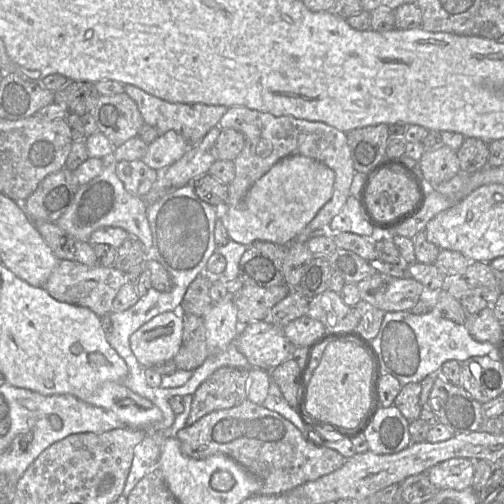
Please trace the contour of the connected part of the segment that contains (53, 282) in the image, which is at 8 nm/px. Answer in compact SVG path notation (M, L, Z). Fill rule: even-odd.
M58 260L44 288L58 301L86 307L103 317L110 314L115 296L126 283L125 273L115 267L87 266L76 261Z

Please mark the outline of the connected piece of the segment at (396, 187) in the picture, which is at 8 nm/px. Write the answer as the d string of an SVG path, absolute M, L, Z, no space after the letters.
M386 168L371 180L366 203L372 215L381 223L392 223L409 212L417 203L418 190L403 173Z

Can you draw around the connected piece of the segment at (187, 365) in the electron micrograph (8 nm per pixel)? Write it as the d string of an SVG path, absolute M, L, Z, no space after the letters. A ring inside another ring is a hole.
M181 313L183 320L182 343L173 358L178 370L194 371L208 357L206 328L203 317Z

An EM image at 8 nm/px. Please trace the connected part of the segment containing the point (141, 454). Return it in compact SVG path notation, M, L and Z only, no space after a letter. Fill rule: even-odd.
M186 410L184 415L182 413L176 415L170 428L162 431L151 431L143 441L135 446L131 467L122 491L123 497L127 498L135 485L145 475L158 468L164 438L176 437L178 431L186 427L189 414L190 410Z

